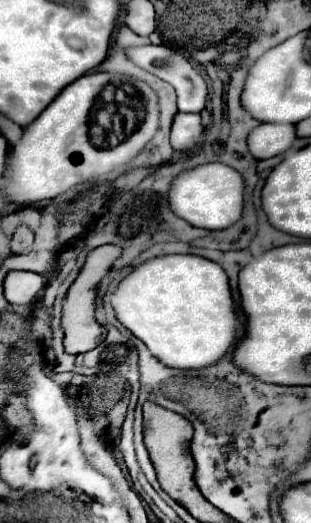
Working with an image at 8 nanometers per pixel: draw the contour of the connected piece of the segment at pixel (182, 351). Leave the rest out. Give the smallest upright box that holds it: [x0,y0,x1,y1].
[111,255,235,369]

